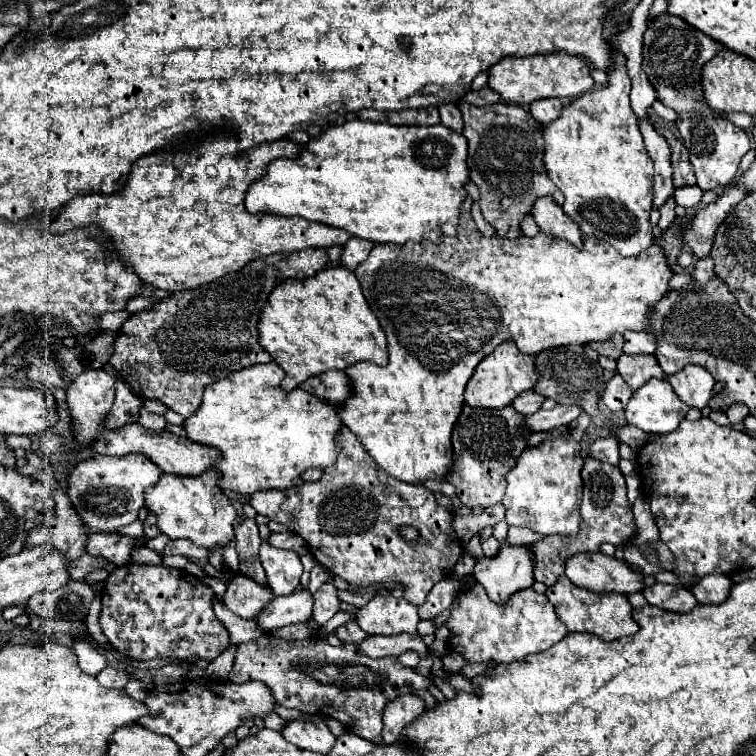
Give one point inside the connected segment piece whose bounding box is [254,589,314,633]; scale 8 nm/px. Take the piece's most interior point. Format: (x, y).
(296, 608)

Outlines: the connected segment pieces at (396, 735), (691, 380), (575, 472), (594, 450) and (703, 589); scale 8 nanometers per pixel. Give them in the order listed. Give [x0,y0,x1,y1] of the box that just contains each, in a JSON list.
[[382,693,426,745],[668,365,716,409],[502,433,584,535],[588,437,620,463],[692,575,730,603]]

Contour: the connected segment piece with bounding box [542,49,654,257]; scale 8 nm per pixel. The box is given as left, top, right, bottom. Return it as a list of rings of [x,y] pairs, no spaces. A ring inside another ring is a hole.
[[[614,49],[612,55],[608,87],[580,95],[564,107],[556,121],[542,125],[544,167],[566,197],[564,213],[580,225],[582,233],[594,235],[630,257],[646,251],[654,239],[648,221],[652,209],[652,161],[630,107],[626,57]]]

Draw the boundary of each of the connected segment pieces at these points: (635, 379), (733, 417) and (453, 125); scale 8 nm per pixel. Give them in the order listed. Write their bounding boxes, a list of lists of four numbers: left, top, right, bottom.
[[616,355,664,393],[726,403,748,425],[438,103,464,133]]

